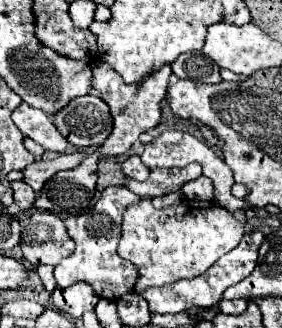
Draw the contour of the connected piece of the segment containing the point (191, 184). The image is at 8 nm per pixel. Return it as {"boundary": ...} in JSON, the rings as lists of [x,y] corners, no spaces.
{"boundary":[[[199,177],[193,181],[187,181],[181,191],[185,193],[187,199],[199,199],[199,201],[211,201],[213,199],[213,183],[209,181],[209,177]]]}

